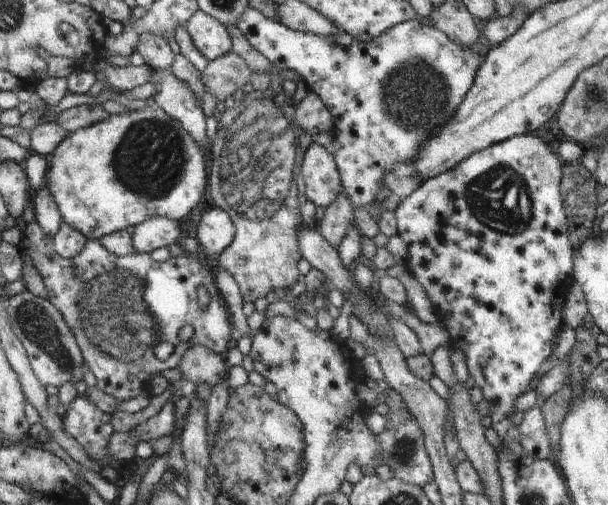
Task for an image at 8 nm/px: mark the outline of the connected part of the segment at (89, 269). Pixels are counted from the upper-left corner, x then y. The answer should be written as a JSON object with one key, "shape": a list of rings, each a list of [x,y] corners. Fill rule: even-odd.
{"shape":[[[36,223],[26,224],[17,247],[22,257],[30,257],[34,269],[42,277],[47,299],[62,313],[69,325],[88,369],[97,379],[97,386],[118,403],[132,399],[144,390],[150,393],[151,373],[176,368],[189,347],[200,344],[218,355],[225,355],[233,345],[230,337],[231,317],[225,301],[210,273],[191,255],[185,253],[163,262],[154,261],[149,253],[136,251],[125,256],[115,256],[106,251],[98,240],[88,239],[84,249],[76,257],[63,258],[55,250],[53,237],[46,235]],[[200,285],[204,285],[208,293],[214,295],[214,321],[208,321],[212,319],[212,315],[208,317],[207,307],[198,306],[197,293]],[[186,324],[192,325],[194,333],[189,340],[183,341],[180,340],[178,331]]]}

